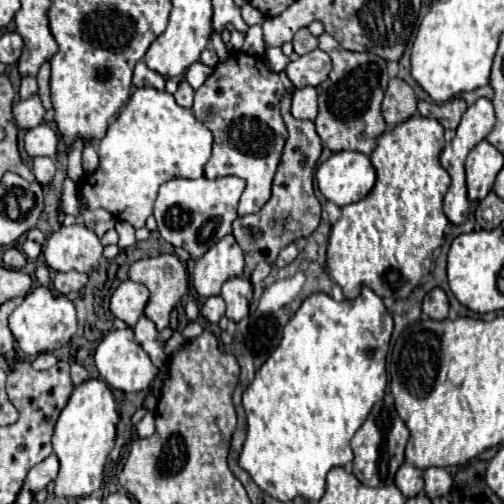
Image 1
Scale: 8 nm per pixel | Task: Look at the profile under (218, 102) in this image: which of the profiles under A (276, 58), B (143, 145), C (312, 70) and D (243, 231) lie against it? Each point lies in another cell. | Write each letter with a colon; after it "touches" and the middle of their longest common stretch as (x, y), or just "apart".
A: touches (269, 66)
B: touches (211, 134)
C: touches (290, 80)
D: touches (279, 161)

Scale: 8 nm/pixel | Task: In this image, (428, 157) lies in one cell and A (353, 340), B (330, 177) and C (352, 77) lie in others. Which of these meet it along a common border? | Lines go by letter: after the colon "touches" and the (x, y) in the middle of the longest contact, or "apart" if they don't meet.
A: touches (371, 290)
B: touches (371, 187)
C: touches (376, 141)

